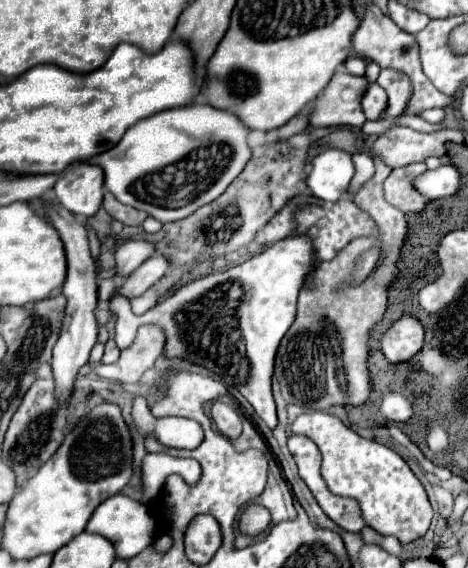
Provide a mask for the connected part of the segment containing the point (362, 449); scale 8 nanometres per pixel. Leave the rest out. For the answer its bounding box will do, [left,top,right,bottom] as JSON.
[292,412,432,544]

